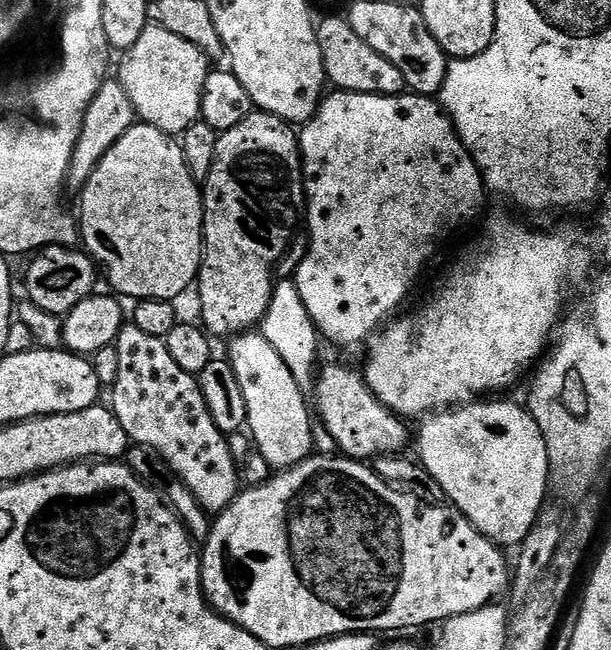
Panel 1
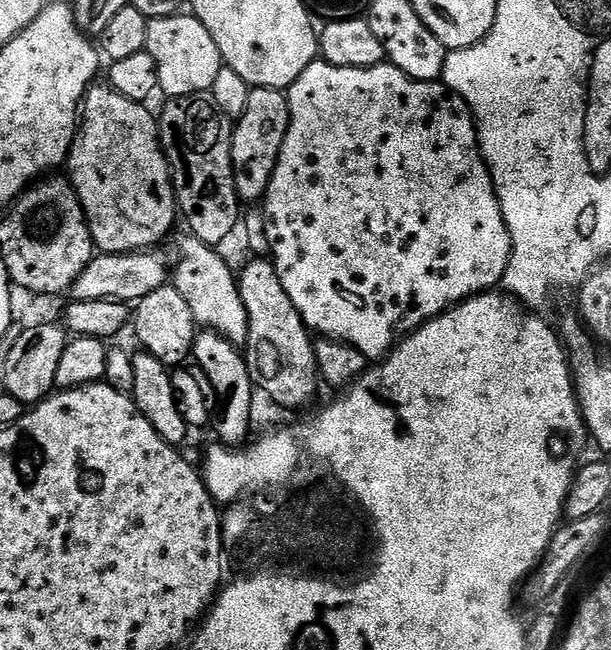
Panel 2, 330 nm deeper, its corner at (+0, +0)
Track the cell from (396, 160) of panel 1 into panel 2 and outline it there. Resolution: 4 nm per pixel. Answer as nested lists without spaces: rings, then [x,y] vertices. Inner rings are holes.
[[[322,58],[313,60],[287,89],[290,106],[290,126],[286,142],[282,142],[280,157],[270,178],[268,194],[262,201],[267,217],[267,232],[271,259],[282,282],[282,290],[290,294],[294,310],[304,319],[313,333],[330,340],[341,340],[354,346],[369,362],[379,361],[396,347],[398,341],[414,332],[435,316],[442,315],[472,296],[491,292],[503,281],[510,262],[512,243],[500,203],[492,185],[492,175],[480,153],[476,139],[476,122],[466,101],[448,91],[443,83],[431,80],[412,80],[390,63],[373,68],[343,68],[328,64]]]

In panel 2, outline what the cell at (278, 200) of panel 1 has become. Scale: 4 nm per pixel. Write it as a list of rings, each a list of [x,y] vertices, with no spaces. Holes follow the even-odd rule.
[[[252,88],[250,99],[246,101],[246,110],[240,120],[235,121],[232,130],[232,169],[236,183],[236,195],[241,201],[263,201],[268,194],[270,178],[276,169],[276,163],[282,150],[282,142],[286,142],[286,134],[290,126],[290,106],[287,95],[279,88]]]

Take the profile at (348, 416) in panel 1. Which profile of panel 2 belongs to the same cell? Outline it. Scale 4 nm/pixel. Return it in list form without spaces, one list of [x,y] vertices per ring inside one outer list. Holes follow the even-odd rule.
[[[268,258],[249,259],[238,272],[240,297],[246,306],[248,315],[248,342],[246,345],[246,359],[250,378],[257,389],[260,388],[276,404],[284,408],[304,408],[316,396],[318,373],[316,359],[312,349],[314,340],[309,328],[304,325],[304,319],[294,310],[294,302],[290,302],[290,294],[282,290],[282,282],[276,273],[276,265]]]

